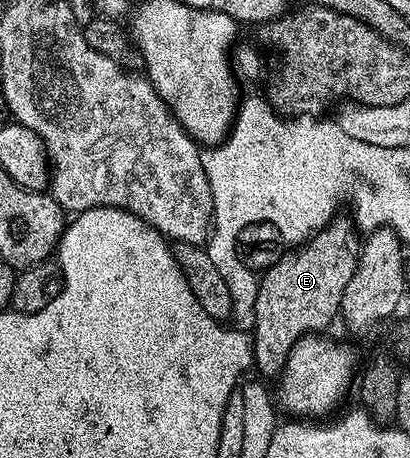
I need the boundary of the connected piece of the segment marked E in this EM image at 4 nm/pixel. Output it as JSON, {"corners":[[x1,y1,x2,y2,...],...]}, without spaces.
{"corners":[[336,216,324,229,319,229,310,241,298,246,294,251,284,252,282,259,273,263,262,274,259,290,255,293,255,343,254,368,264,373,264,378,278,378,283,372,285,363,300,339,308,335,319,335,331,325,331,320,340,316,341,299,345,295,345,287,349,287,349,279,353,279,353,271,357,271,361,233,354,220]]}

